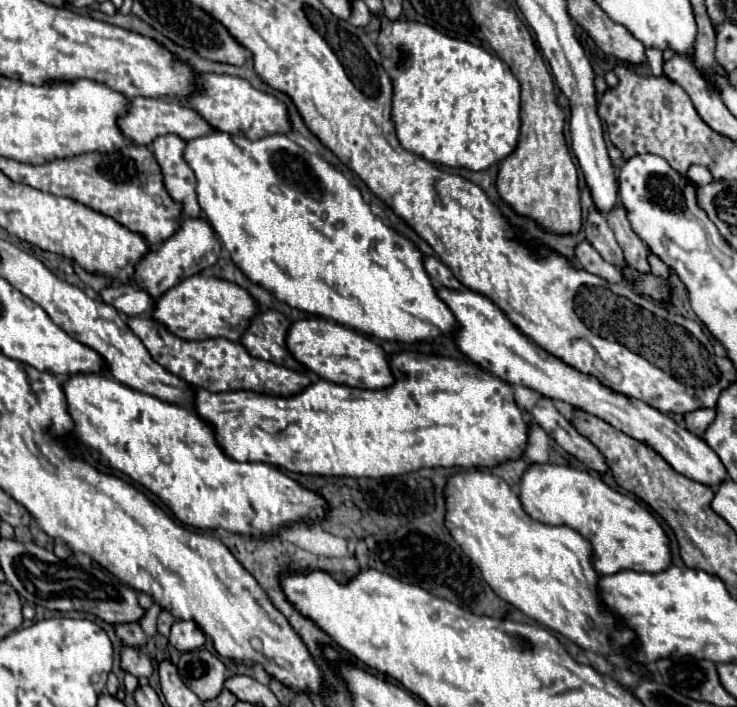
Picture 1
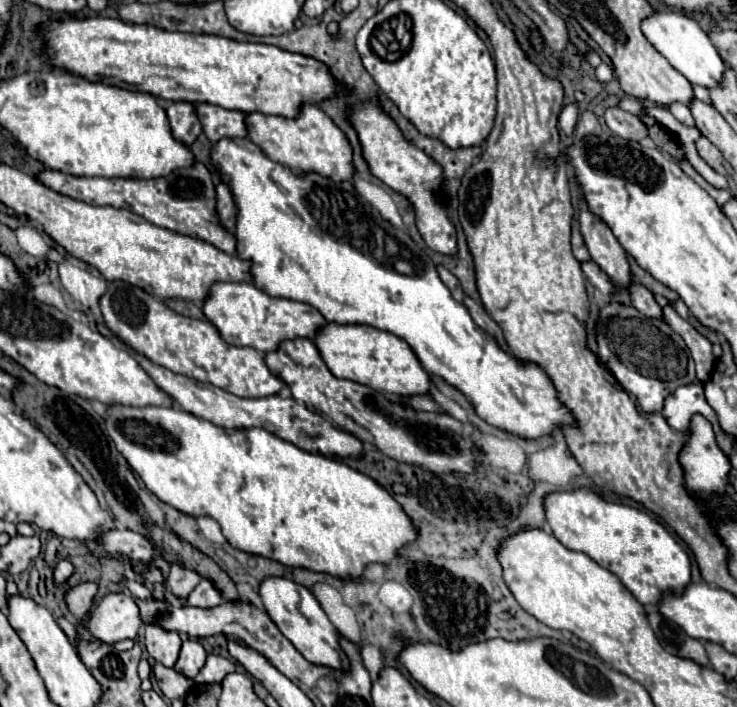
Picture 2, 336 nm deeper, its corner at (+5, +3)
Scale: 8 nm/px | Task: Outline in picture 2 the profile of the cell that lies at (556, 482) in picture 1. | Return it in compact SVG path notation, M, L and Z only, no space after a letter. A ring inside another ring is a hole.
M590 488L550 492L544 498L546 522L552 534L570 550L586 552L602 568L618 576L640 604L658 604L666 592L680 594L690 582L690 558L670 532L646 512L606 502Z

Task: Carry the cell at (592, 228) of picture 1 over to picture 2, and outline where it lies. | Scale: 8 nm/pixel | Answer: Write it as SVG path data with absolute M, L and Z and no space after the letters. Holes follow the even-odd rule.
M630 282L628 284L628 294L632 298L632 306L638 308L642 314L650 316L650 318L662 318L662 308L656 304L652 292L648 288L644 288L640 282Z

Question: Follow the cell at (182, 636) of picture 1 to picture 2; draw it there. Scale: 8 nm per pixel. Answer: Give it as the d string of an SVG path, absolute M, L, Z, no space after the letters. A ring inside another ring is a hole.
M200 580L200 584L192 590L192 594L186 598L188 606L198 606L198 608L212 608L222 604L222 596L218 590L212 586L210 580Z

